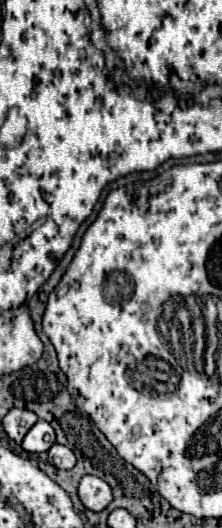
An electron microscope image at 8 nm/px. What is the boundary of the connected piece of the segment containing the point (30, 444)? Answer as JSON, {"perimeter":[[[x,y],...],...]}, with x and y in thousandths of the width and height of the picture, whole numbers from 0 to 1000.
{"perimeter":[[[171,795],[135,814],[126,822],[108,826],[99,833],[99,848],[117,856],[216,856],[216,848],[252,837],[252,822],[243,822],[243,811],[198,799],[198,795]]]}

